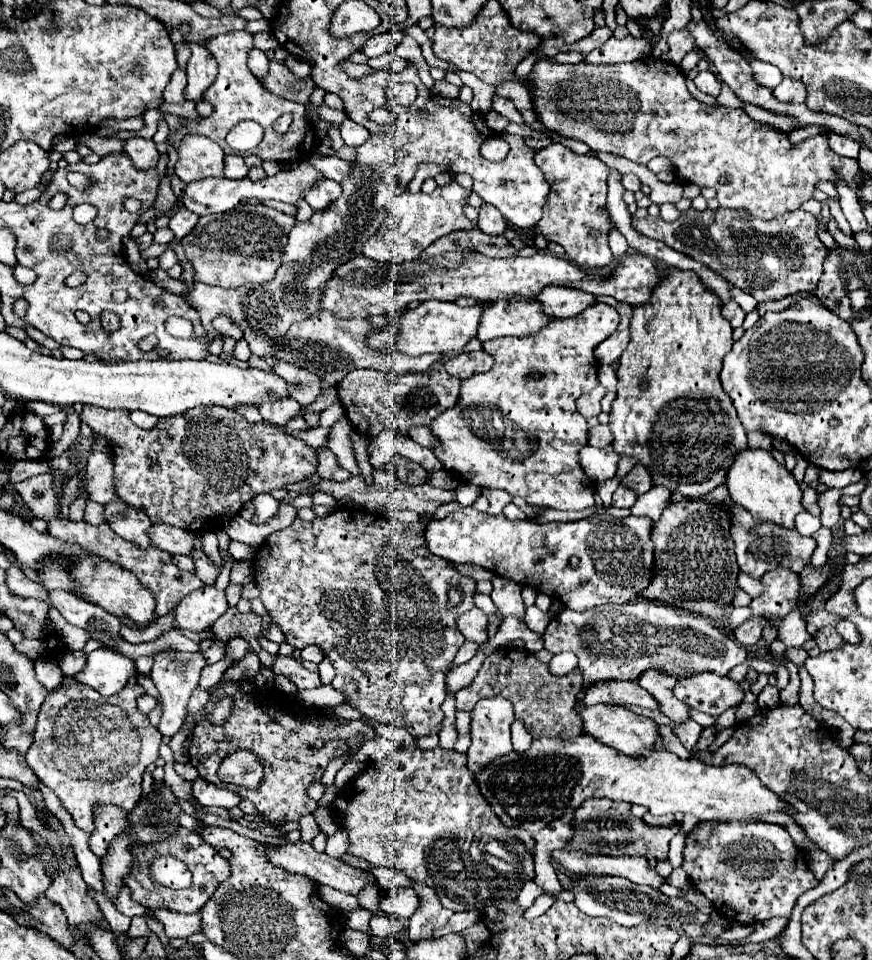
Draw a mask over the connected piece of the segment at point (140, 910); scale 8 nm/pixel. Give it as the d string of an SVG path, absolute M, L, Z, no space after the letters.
M124 887L124 889L120 891L120 897L114 901L114 905L116 905L116 909L118 909L122 915L126 915L126 917L130 917L130 919L132 919L134 915L144 917L144 915L148 913L146 907L142 907L140 903L136 903L136 901L130 899L130 889L128 889L128 887Z

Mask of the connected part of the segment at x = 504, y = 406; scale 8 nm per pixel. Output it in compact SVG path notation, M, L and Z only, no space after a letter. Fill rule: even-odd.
M596 303L576 317L552 321L532 337L498 337L482 343L482 349L494 359L494 367L490 373L464 379L456 405L428 425L440 441L434 451L442 467L474 485L520 495L532 501L530 505L562 501L564 511L592 507L594 483L578 459L590 427L578 413L576 399L598 385L594 347L608 339L618 323L614 307ZM534 373L540 377L532 379ZM512 449L520 449L520 453L514 455Z

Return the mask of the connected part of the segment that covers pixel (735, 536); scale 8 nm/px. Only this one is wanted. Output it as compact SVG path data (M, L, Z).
M718 485L702 497L684 497L680 493L672 493L672 501L708 501L722 507L728 505L732 511L732 541L736 545L738 567L752 579L760 579L766 571L776 567L788 567L794 573L800 573L816 549L816 541L812 537L802 537L796 529L784 529L782 525L772 525L772 521L756 521L756 517L752 517L752 513L748 513L742 505L734 505L734 501L728 497L726 485Z

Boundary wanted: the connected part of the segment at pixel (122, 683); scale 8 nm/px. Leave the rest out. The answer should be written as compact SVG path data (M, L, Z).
M98 649L88 653L88 665L80 675L76 675L76 679L94 687L104 697L110 697L124 689L136 675L138 671L134 659L110 649Z

